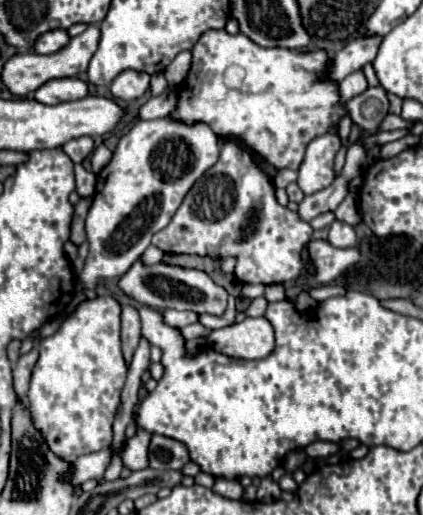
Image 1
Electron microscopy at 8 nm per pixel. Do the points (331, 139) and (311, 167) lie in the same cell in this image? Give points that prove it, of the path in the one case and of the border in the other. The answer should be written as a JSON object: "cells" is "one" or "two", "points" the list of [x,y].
{"cells":"one","points":[[311,159]]}

